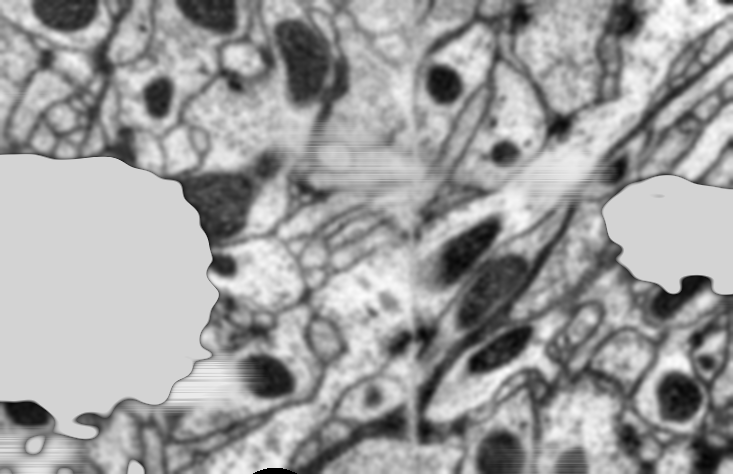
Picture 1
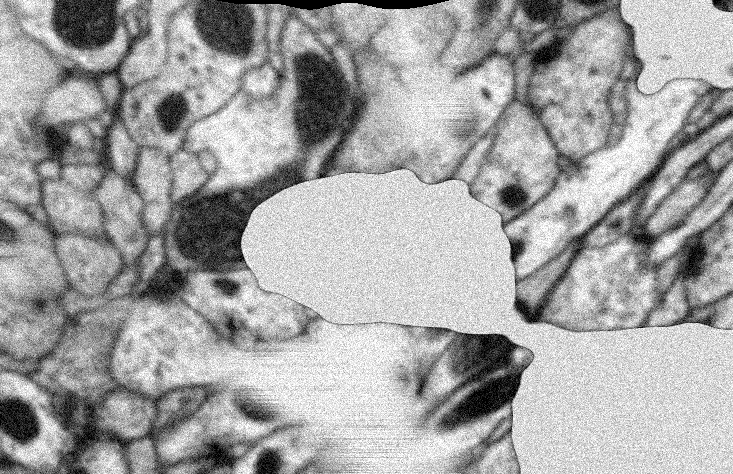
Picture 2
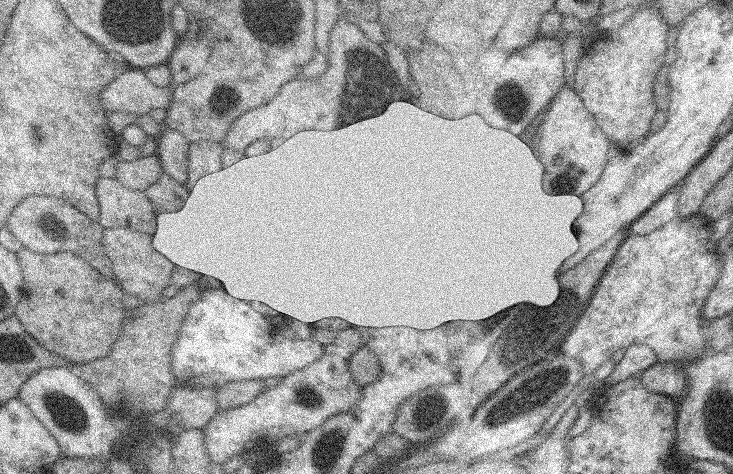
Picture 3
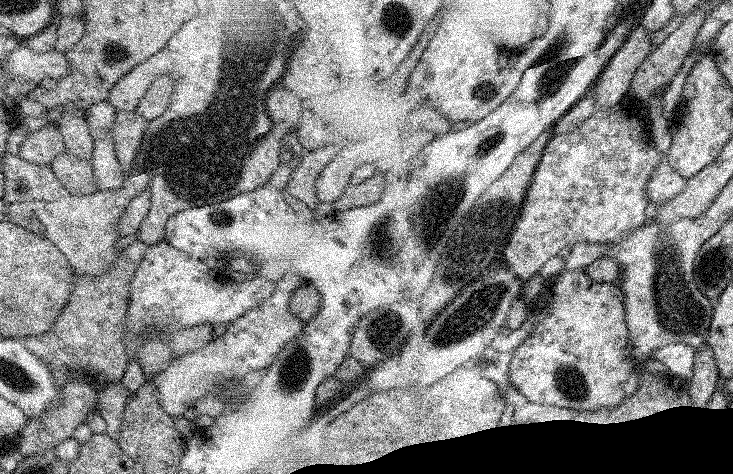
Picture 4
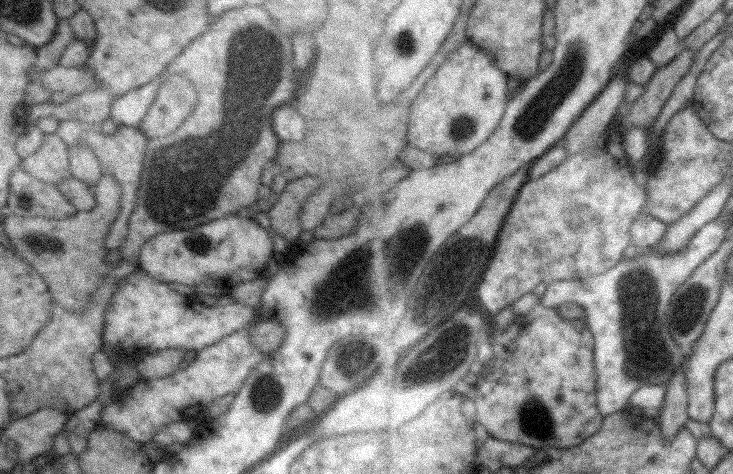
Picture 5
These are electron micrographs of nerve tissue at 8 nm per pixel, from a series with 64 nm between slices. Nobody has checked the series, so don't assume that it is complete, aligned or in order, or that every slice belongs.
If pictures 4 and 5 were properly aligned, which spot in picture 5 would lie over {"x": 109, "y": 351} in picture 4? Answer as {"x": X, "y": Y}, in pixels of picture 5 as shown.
{"x": 79, "y": 373}

